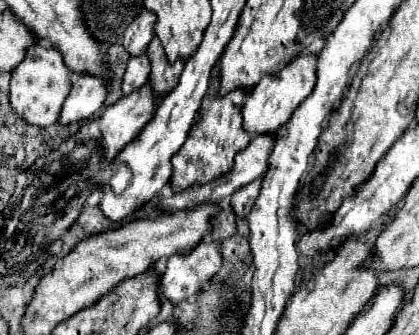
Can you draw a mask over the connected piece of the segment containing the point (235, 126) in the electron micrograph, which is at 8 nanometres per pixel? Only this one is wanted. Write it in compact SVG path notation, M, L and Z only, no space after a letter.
M219 75L211 77L211 87L201 103L199 121L193 125L187 141L173 157L173 177L171 177L173 191L181 191L181 187L189 187L191 183L207 183L217 175L223 175L233 167L233 157L241 149L245 149L251 141L251 135L243 129L243 123L241 123L241 117L243 117L241 107L247 99L247 91L237 89L225 95L221 93L217 95L219 91L217 87L221 87Z

